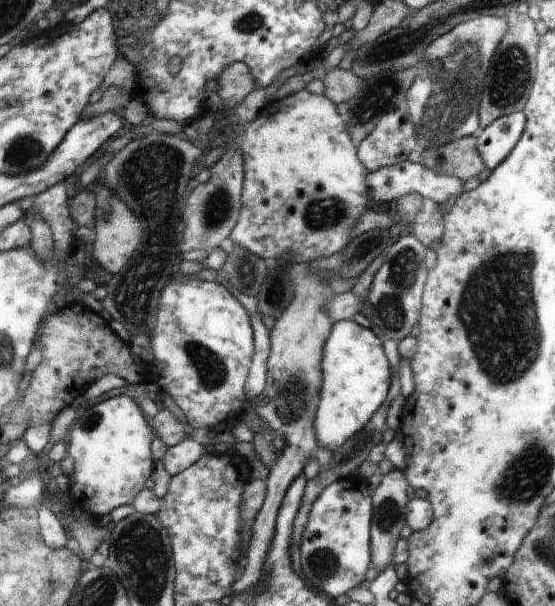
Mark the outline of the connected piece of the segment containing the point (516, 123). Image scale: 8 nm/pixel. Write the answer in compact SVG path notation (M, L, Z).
M514 112L497 118L477 134L478 148L487 169L494 170L515 147L526 124L525 112Z

